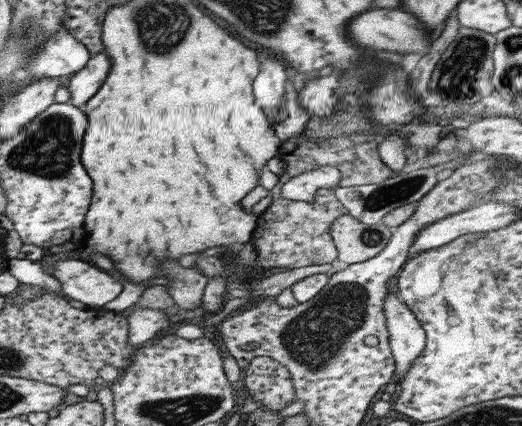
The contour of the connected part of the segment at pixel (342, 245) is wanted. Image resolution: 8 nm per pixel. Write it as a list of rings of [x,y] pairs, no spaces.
[[[346,214],[332,224],[331,235],[339,250],[339,261],[352,265],[372,259],[378,252],[381,252],[393,232],[394,228],[387,228],[380,222],[374,225],[366,225],[358,218]]]

